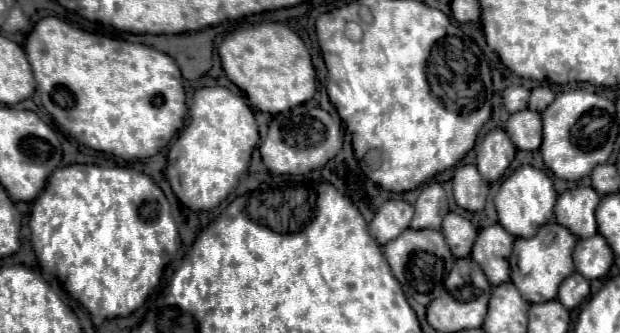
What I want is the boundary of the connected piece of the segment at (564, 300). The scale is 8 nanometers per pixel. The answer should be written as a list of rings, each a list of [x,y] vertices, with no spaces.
[[[571,274],[569,278],[565,278],[565,282],[561,284],[559,296],[557,300],[567,308],[573,310],[575,306],[579,306],[585,298],[589,296],[589,282],[585,278],[581,278],[581,274]]]

